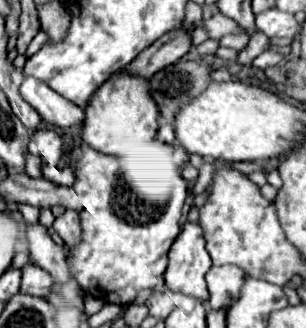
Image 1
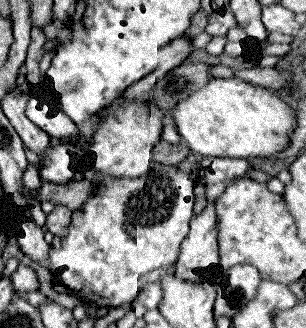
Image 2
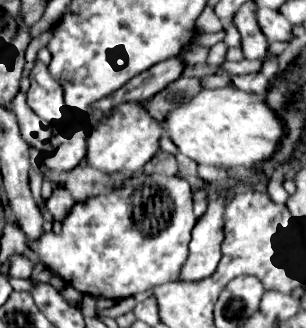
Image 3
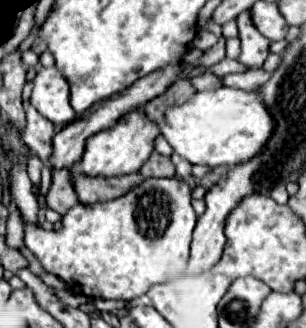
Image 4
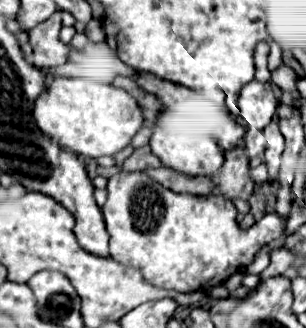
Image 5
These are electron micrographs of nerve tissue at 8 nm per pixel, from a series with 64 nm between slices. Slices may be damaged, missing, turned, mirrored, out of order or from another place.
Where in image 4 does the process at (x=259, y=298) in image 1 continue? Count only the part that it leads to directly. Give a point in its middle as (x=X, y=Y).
(x=280, y=309)

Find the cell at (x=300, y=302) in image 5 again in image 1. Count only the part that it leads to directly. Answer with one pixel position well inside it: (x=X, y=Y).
(x=8, y=285)

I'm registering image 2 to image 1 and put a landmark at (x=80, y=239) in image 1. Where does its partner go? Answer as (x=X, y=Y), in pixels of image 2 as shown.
(x=73, y=241)

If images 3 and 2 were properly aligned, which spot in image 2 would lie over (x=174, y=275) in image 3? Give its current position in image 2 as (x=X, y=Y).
(x=174, y=265)

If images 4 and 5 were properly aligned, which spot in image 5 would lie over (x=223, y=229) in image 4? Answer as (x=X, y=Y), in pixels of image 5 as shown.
(x=76, y=220)

